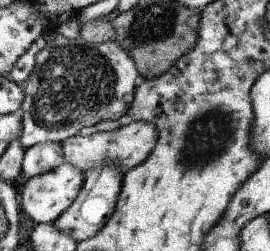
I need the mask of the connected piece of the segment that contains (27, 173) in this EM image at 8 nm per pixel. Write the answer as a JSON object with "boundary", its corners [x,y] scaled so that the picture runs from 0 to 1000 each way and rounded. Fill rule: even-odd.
{"boundary":[[[144,570],[93,602],[89,653],[78,673],[70,733],[111,721],[119,705],[163,697],[222,665],[241,645],[241,614],[226,570]]]}

